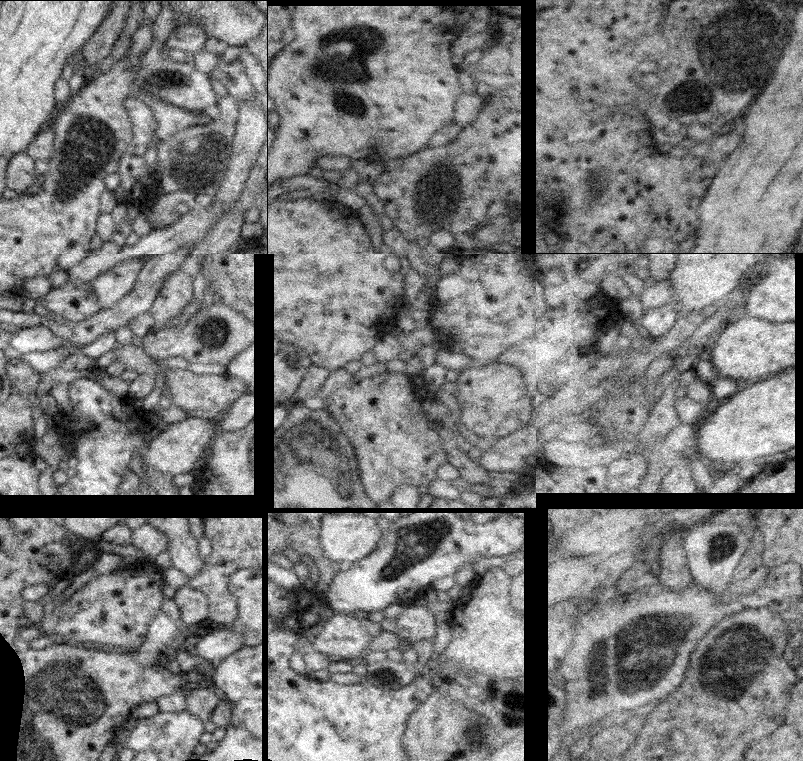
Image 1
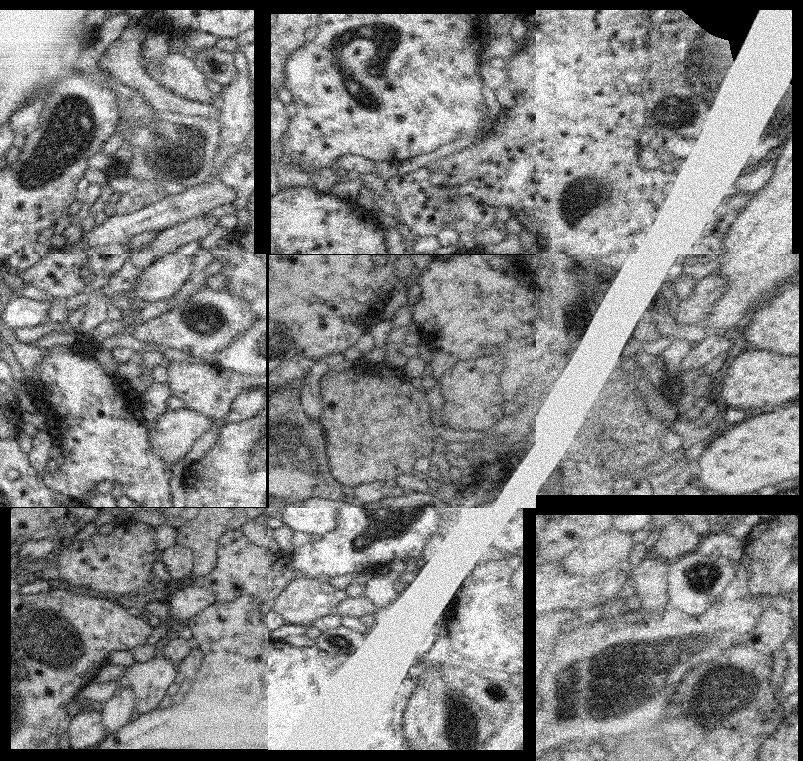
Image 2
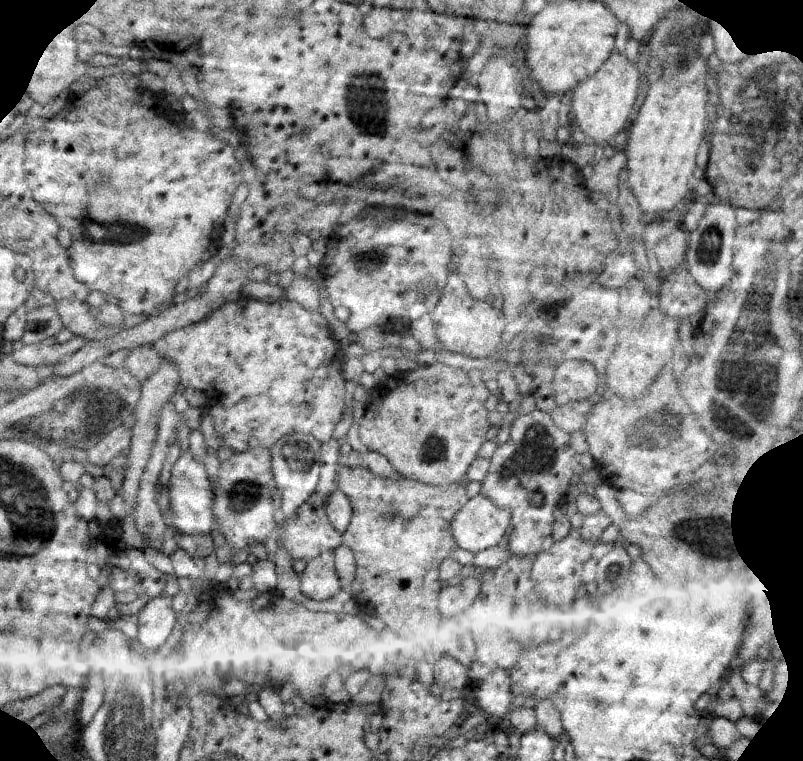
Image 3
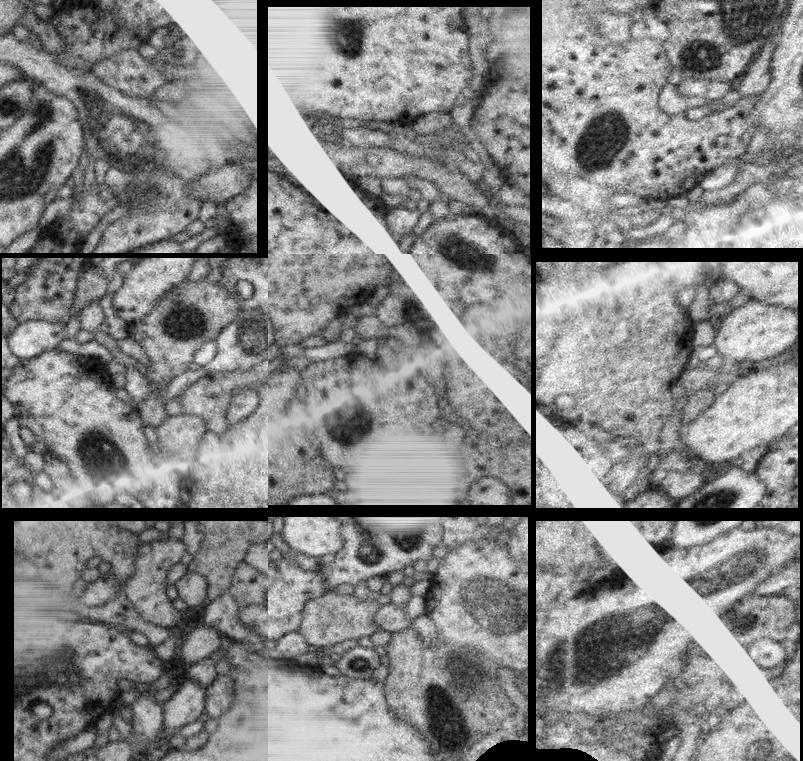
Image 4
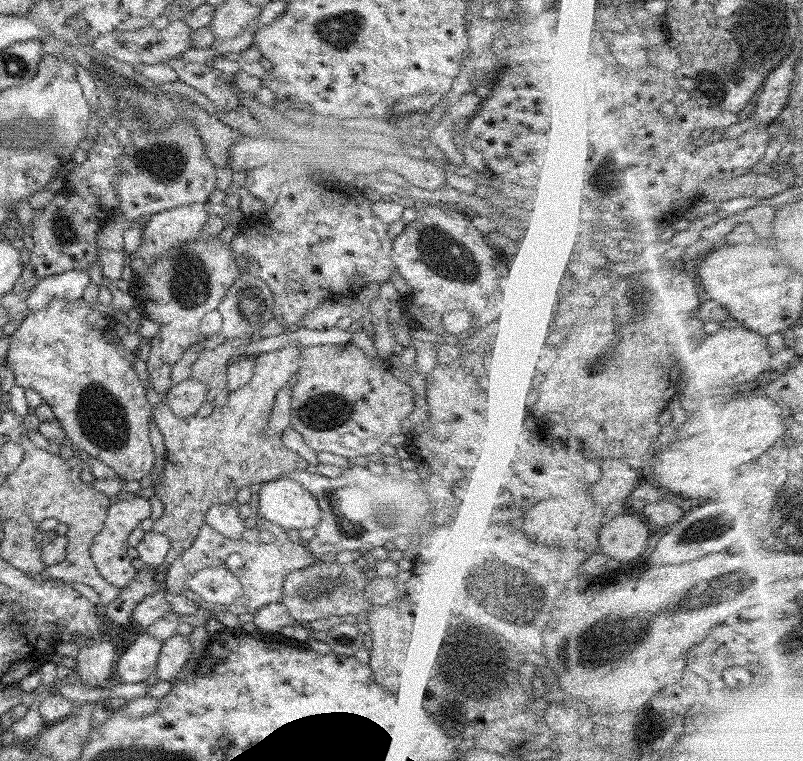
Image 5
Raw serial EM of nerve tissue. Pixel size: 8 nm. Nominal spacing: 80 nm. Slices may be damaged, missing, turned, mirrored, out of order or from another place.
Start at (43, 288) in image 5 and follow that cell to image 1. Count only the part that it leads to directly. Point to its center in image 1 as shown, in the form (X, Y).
(37, 338)

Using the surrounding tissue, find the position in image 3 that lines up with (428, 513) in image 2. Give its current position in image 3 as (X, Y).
(552, 426)

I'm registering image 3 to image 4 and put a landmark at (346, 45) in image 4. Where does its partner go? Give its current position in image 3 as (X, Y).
(128, 230)

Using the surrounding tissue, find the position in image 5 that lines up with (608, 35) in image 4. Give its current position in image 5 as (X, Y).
(619, 55)

